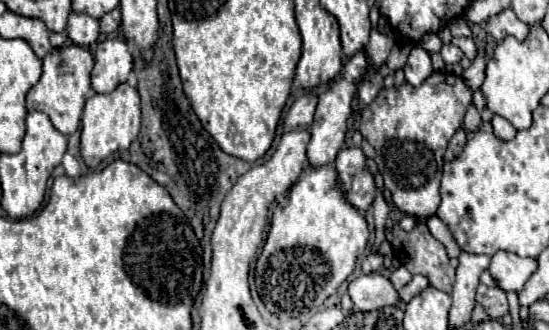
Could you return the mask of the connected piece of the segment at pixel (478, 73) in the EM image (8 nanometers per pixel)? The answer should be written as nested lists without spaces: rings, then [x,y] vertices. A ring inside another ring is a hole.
[[[478,50],[472,66],[468,70],[464,70],[464,80],[470,86],[480,86],[484,80],[484,74],[486,74],[486,52]]]

